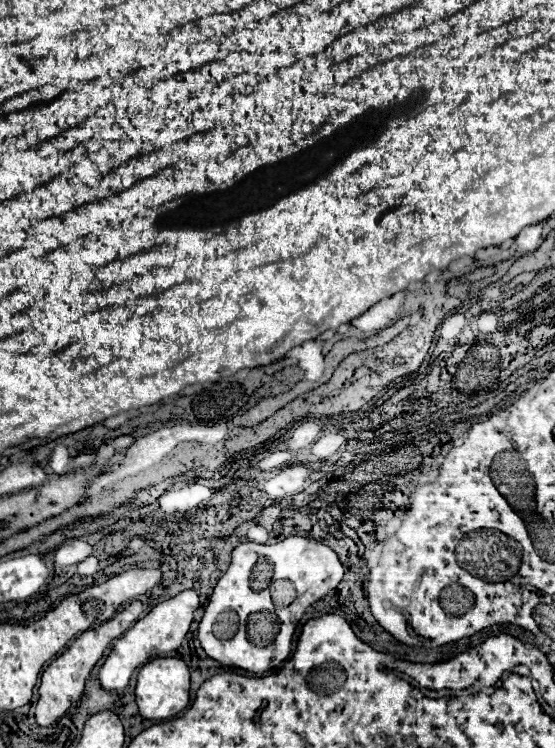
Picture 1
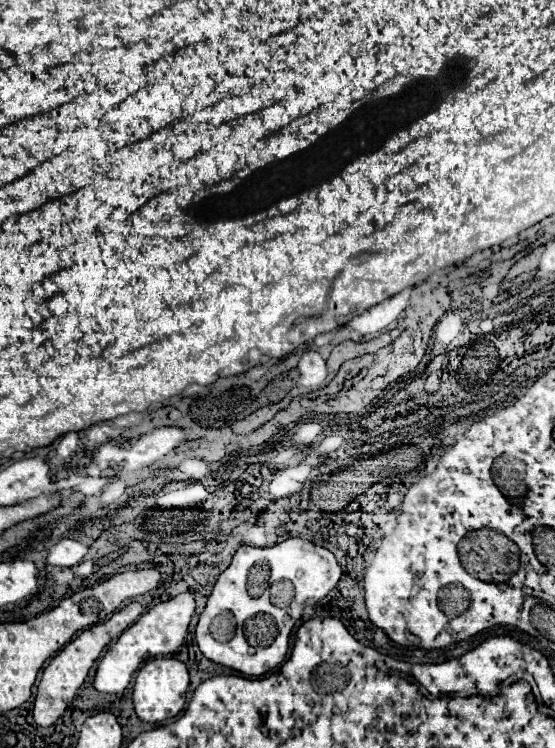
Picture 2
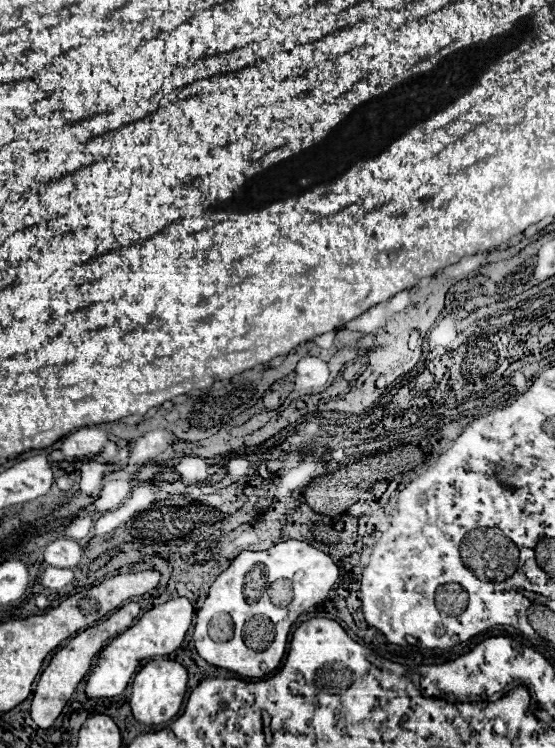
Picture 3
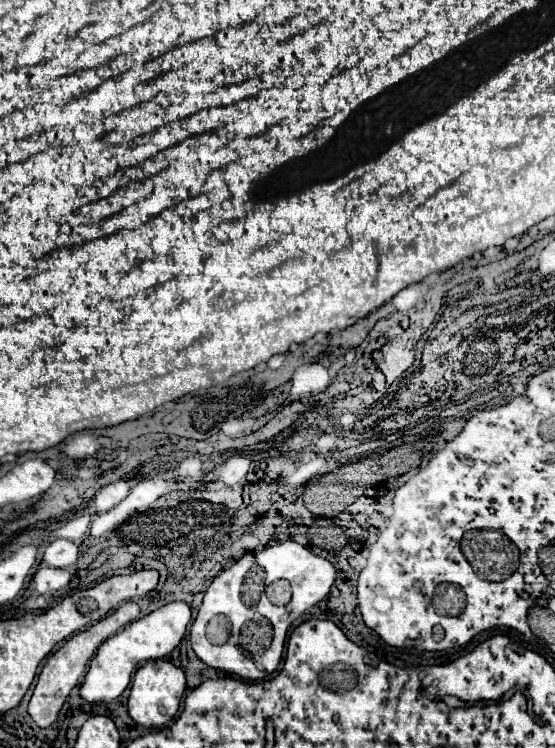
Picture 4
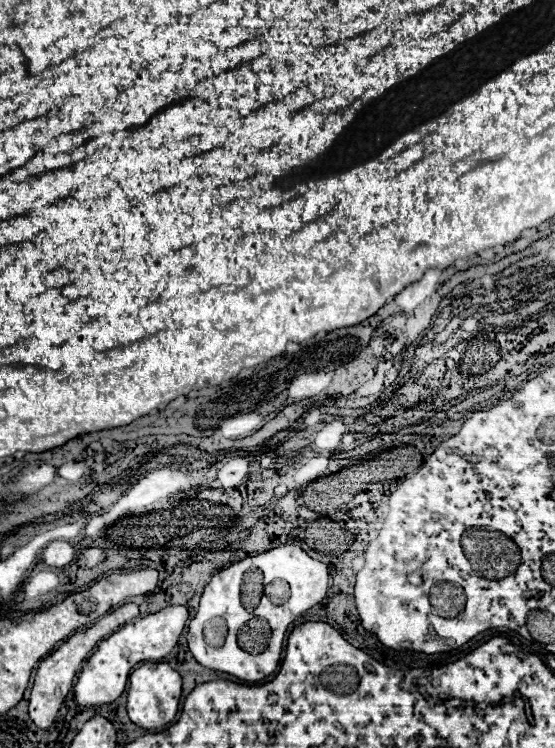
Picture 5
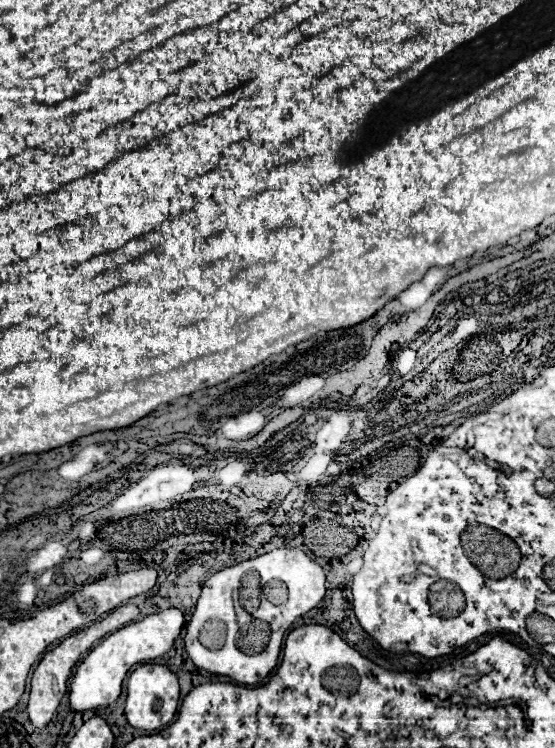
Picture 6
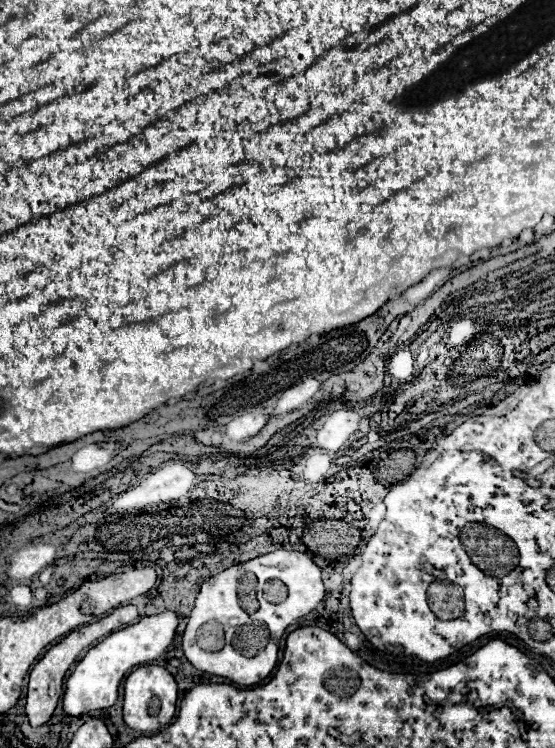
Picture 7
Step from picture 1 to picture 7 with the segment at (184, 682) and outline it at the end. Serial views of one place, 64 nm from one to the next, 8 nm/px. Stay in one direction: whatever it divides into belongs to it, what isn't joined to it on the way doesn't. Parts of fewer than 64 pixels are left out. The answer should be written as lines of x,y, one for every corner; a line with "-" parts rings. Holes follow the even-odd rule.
162,666
138,668
124,682
124,708
122,708
124,722
138,732
160,730
162,726
170,724
170,720
174,718
176,700
178,700
176,680
166,668

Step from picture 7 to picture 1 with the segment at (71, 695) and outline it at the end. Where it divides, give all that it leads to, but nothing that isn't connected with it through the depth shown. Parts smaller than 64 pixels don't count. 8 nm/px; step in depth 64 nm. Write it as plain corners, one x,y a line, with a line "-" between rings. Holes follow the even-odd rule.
184,590
178,596
156,604
142,620
138,620
130,630
126,630
114,642
114,648
110,650
110,654
106,656
106,660
98,672
100,686
104,690
122,690
128,686
128,680
136,668
144,666
146,662
150,662
152,658
158,658
164,652
178,650
190,630
194,610
198,608
198,604
200,604
200,600
194,590

